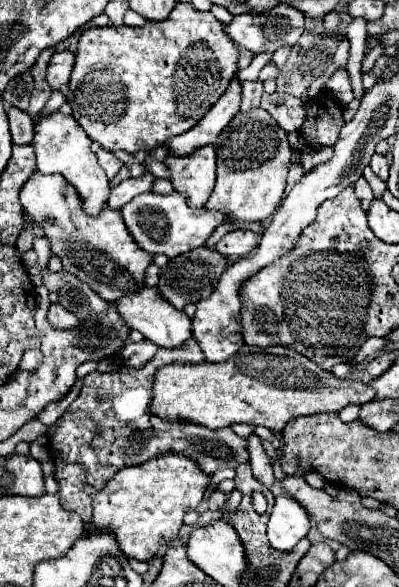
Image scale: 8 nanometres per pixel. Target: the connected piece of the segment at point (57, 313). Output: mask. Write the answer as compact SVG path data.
M51 305L49 311L47 311L47 319L49 319L49 323L53 325L53 329L59 329L59 331L73 329L73 327L79 325L79 323L77 323L77 317L75 317L71 311L63 309L61 305Z

